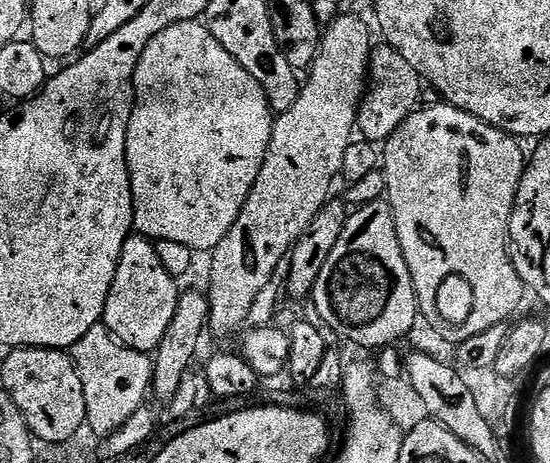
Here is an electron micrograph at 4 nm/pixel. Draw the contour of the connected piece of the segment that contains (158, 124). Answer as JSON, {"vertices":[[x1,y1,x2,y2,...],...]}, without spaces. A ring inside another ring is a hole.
{"vertices":[[185,20,156,34,156,38,148,42,136,66,133,85,134,109,130,115,126,135,126,161,130,171,130,185,134,199,133,231,155,242,160,240,180,242,180,246,188,246,195,254,213,253,215,246,228,234,228,230,232,230,236,218,240,218,244,210,244,202,248,202,248,194,252,194,252,186,256,186,272,138,276,114,271,110,260,82,256,82,256,78,252,78,252,74,248,74,248,70,244,70,244,66,240,66,240,62,236,62,236,58,232,58,232,54,228,54,224,46,220,46,220,42,216,42,214,35,206,29,205,23,198,20]]}

